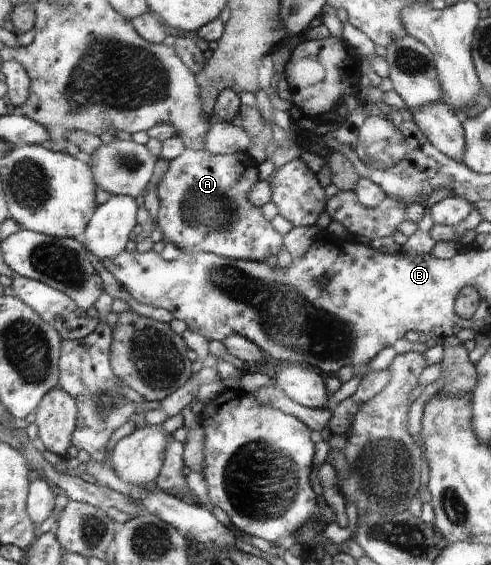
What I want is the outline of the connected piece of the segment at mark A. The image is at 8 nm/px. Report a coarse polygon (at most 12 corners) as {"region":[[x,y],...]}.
{"region":[[184,148],[157,185],[164,243],[264,261],[282,251],[246,152]]}

